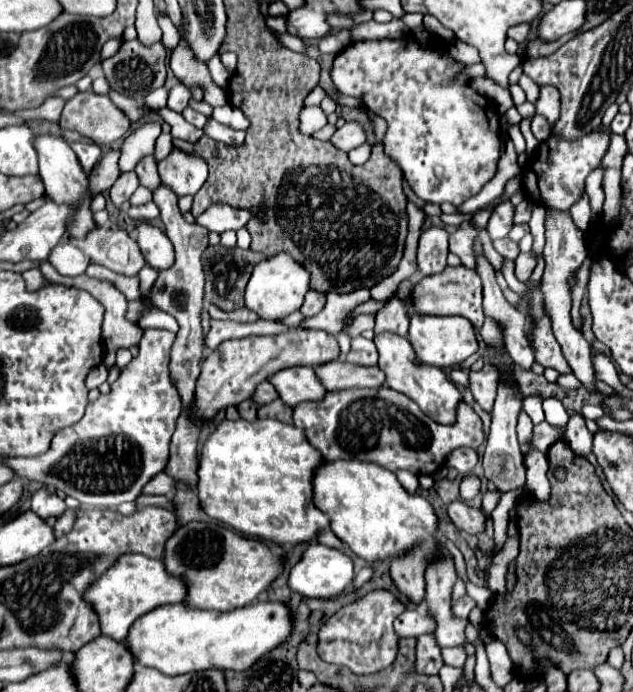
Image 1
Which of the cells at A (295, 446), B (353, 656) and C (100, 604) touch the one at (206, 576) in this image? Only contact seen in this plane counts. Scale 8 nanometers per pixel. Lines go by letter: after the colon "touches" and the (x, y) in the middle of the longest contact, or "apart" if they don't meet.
A: touches (238, 531)
B: apart
C: touches (176, 577)

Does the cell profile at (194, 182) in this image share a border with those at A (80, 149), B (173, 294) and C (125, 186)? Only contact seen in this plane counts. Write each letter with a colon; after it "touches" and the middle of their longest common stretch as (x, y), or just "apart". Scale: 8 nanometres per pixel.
A: apart
B: touches (170, 188)
C: apart

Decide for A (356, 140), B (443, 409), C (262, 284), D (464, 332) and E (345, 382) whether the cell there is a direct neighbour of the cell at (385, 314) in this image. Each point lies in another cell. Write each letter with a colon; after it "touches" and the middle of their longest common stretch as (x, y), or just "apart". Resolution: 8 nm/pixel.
A: apart
B: touches (392, 332)
C: apart
D: touches (408, 327)
E: apart

